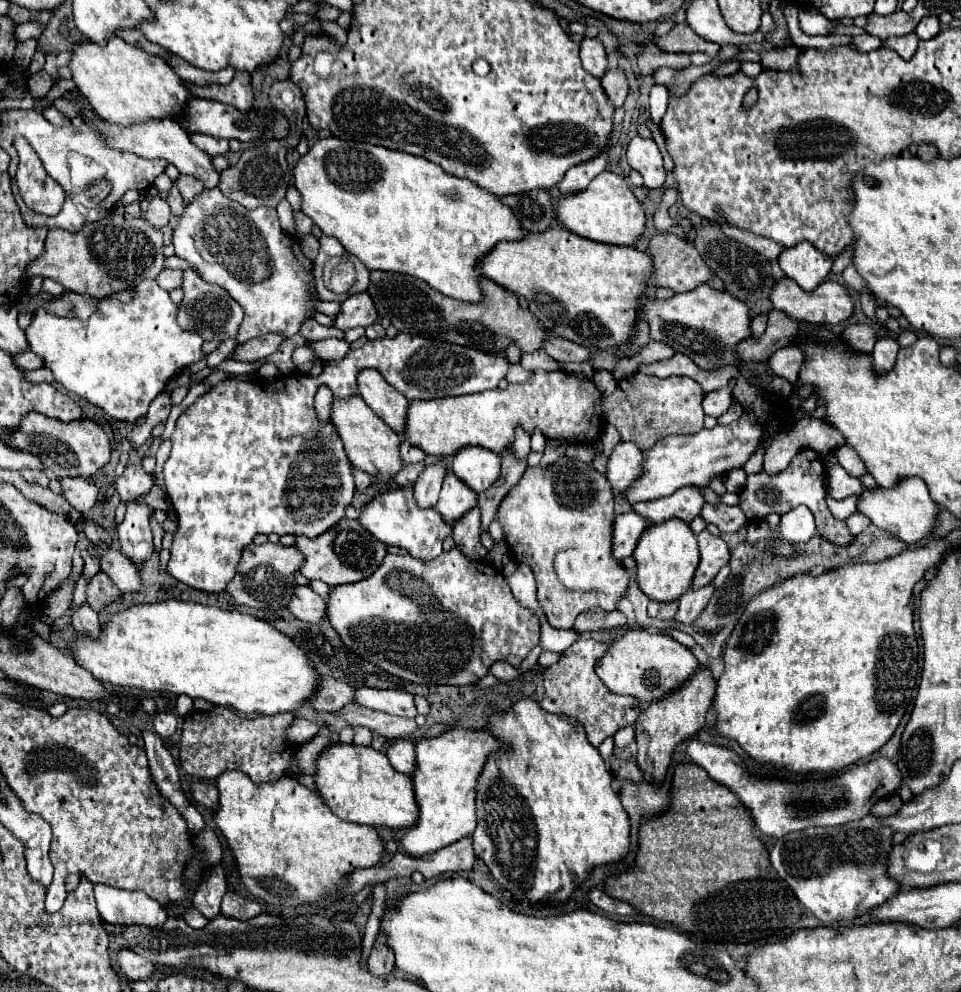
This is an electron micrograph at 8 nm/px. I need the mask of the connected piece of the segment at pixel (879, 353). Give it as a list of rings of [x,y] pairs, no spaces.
[[[892,336],[886,338],[878,338],[874,352],[872,352],[872,370],[876,374],[884,374],[888,370],[892,370],[892,366],[896,364],[896,356],[898,356],[898,342]]]

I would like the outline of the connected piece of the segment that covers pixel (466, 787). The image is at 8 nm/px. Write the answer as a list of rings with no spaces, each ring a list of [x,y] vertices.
[[[448,728],[436,738],[420,738],[416,742],[418,768],[412,780],[416,800],[420,806],[420,820],[402,838],[402,846],[410,856],[424,856],[436,852],[474,832],[478,824],[476,818],[478,776],[490,754],[502,748],[504,742],[498,740],[492,732],[466,728]]]

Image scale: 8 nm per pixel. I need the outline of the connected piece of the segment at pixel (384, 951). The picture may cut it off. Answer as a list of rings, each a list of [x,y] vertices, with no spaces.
[[[384,932],[376,934],[376,942],[374,942],[372,952],[368,956],[368,968],[376,976],[388,976],[388,974],[392,974],[394,954],[392,954],[390,946],[386,944],[386,934]]]

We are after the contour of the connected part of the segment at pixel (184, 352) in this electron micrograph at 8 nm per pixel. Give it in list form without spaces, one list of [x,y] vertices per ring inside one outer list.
[[[144,280],[144,282],[140,284],[140,288],[136,288],[136,298],[134,298],[132,302],[128,302],[128,304],[120,304],[120,302],[116,302],[116,300],[112,300],[112,298],[104,298],[100,304],[94,304],[94,300],[92,300],[90,296],[82,296],[82,294],[74,294],[74,292],[64,292],[62,296],[56,296],[56,298],[54,298],[54,296],[48,296],[48,298],[50,298],[50,304],[48,304],[46,308],[40,308],[40,310],[38,310],[38,314],[32,318],[32,324],[30,324],[28,330],[26,330],[26,338],[28,338],[30,350],[32,350],[34,354],[38,354],[38,356],[44,358],[46,368],[52,370],[56,382],[60,382],[68,392],[78,394],[78,396],[86,398],[88,402],[100,406],[106,414],[110,414],[110,416],[116,418],[116,420],[132,422],[132,424],[136,424],[138,420],[142,420],[142,418],[146,416],[146,412],[148,412],[150,402],[164,390],[166,382],[168,382],[178,370],[182,370],[182,368],[186,368],[186,366],[190,366],[190,364],[194,364],[194,362],[198,362],[198,360],[202,360],[202,358],[206,356],[206,354],[202,352],[202,342],[204,342],[202,336],[196,334],[196,332],[190,332],[190,330],[182,330],[182,328],[178,326],[178,322],[176,322],[178,304],[170,300],[168,292],[166,292],[164,288],[160,288],[156,280]]]

